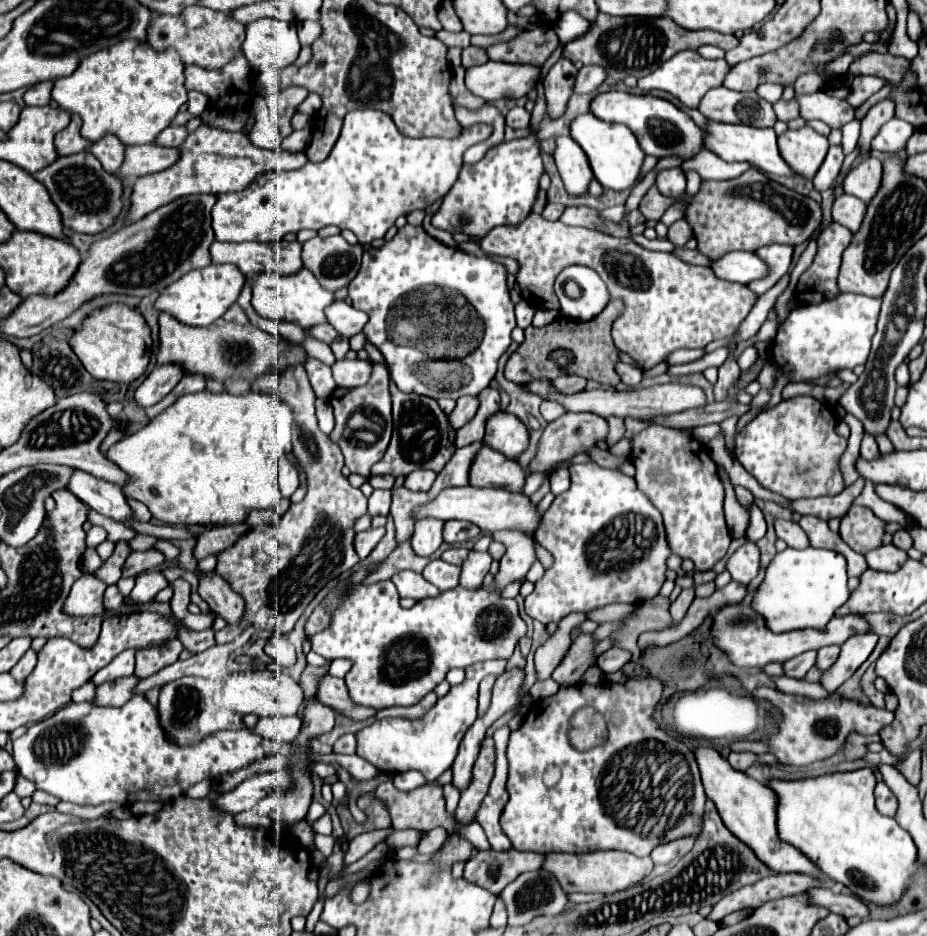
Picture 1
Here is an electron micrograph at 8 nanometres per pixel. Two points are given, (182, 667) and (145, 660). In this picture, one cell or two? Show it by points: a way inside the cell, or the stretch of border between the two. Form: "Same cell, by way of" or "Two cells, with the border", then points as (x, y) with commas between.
Two cells, with the border (139, 679), (153, 676), (166, 666), (171, 666), (179, 660)

